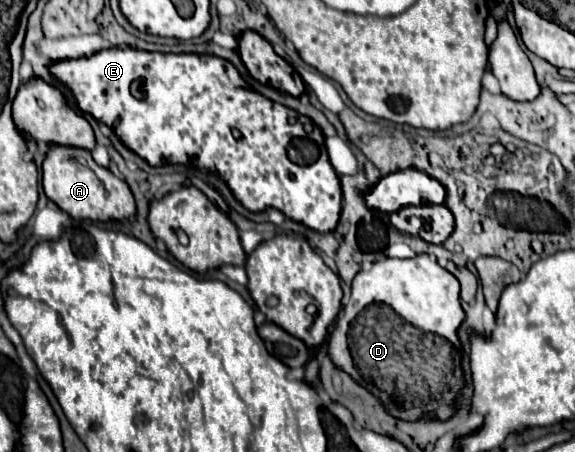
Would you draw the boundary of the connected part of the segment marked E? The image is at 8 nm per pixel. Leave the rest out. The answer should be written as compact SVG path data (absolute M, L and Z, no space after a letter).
M107 48L91 56L59 60L49 72L71 90L81 112L113 128L123 146L141 156L147 164L187 164L199 172L215 172L251 212L277 208L287 218L315 232L335 230L341 210L341 186L327 154L321 152L309 166L299 166L287 156L287 146L292 139L307 137L307 118L251 90L231 62L209 54L161 54L137 48Z

